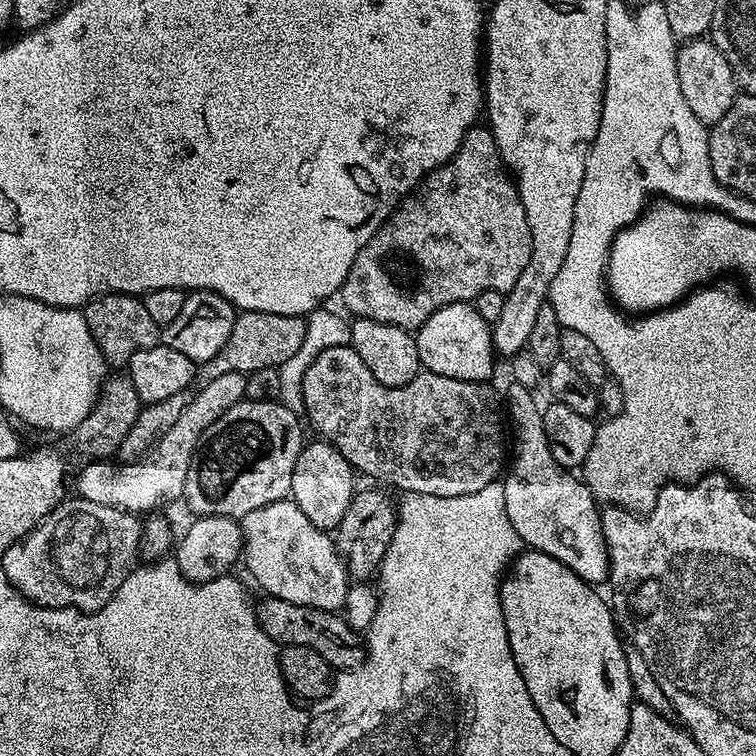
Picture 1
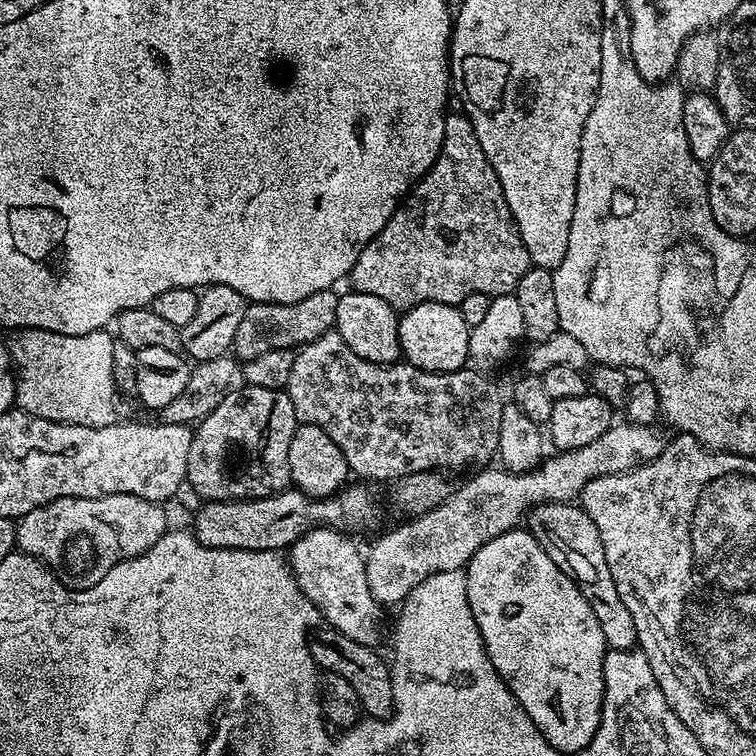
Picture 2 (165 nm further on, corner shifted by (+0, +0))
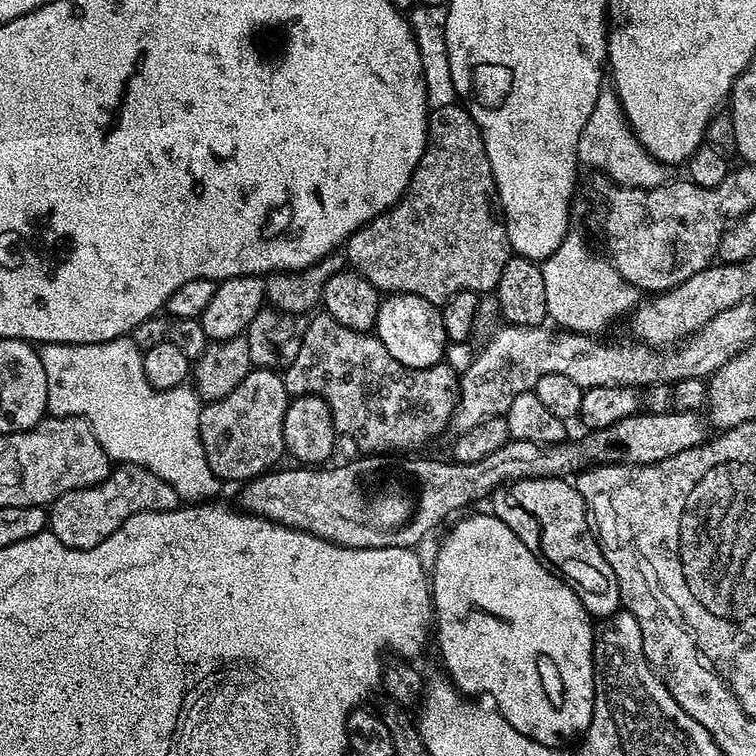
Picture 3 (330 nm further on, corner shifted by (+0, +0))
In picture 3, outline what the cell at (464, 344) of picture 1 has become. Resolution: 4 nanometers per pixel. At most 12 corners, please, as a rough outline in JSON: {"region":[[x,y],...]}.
{"region":[[381,299],[374,334],[402,366],[429,368],[450,343],[440,308]]}

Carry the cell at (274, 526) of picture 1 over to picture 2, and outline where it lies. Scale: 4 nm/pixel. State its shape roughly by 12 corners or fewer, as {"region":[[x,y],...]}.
{"region":[[312,528],[286,559],[327,627],[376,646],[382,606],[349,533]]}

